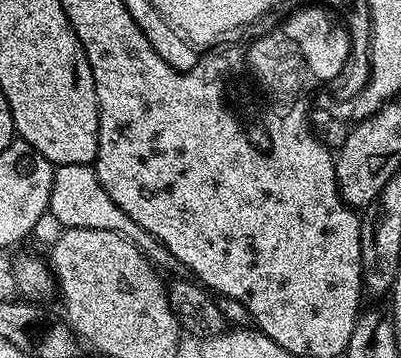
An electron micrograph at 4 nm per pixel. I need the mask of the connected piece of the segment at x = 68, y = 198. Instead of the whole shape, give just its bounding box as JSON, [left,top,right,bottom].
[49,165,182,270]

